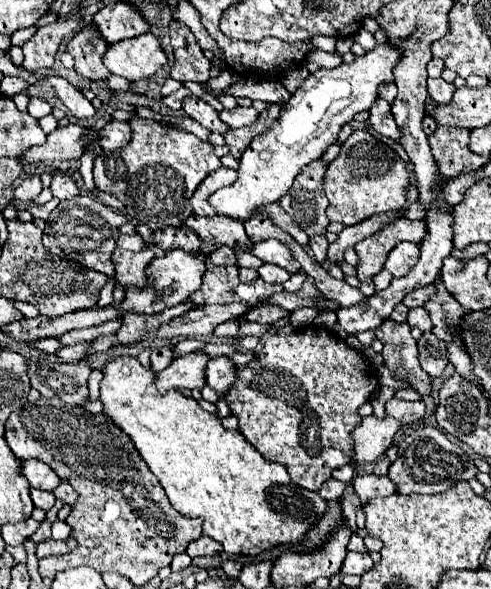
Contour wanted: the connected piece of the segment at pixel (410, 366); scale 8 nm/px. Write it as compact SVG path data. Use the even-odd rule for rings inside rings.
M387 319L381 327L375 329L377 339L383 343L383 359L401 379L409 379L413 389L419 391L423 397L431 393L429 375L421 369L417 359L417 341L409 333L407 323L395 323Z

